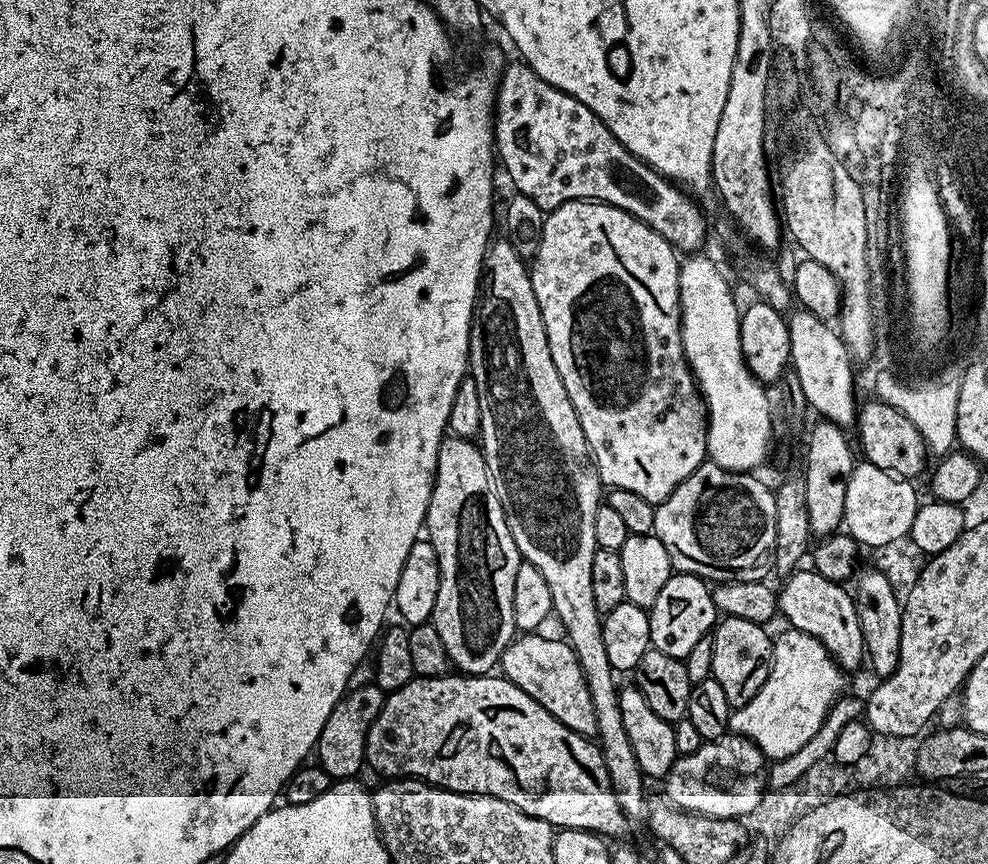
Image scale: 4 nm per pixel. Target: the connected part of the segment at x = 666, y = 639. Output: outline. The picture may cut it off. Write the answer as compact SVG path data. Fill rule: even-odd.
M689 572L673 574L666 586L662 586L658 602L654 602L648 612L652 647L662 654L670 654L670 658L685 661L690 650L694 650L694 645L713 631L717 620L718 613L712 601L711 587L699 576L692 576Z

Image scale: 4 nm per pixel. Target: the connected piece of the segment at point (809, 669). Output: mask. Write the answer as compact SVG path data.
M787 631L775 637L772 669L762 690L730 716L731 731L751 739L772 762L802 750L814 737L841 695L845 676L840 665L824 649L823 642L805 632Z

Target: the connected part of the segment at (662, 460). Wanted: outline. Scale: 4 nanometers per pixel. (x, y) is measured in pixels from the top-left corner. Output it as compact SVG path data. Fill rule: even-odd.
M595 200L567 201L549 211L544 217L540 244L536 247L535 256L530 260L532 285L534 294L538 298L538 306L542 310L542 318L550 342L550 354L554 358L554 366L558 366L562 386L566 386L566 394L570 394L570 402L578 414L582 434L586 434L588 449L592 452L592 459L601 481L608 488L634 490L634 494L642 494L642 498L646 498L653 506L665 500L691 472L705 463L708 451L706 405L703 396L700 395L696 377L688 367L688 359L684 356L684 343L680 333L681 263L677 249L650 225L643 224L629 212L624 212L614 205L597 203Z

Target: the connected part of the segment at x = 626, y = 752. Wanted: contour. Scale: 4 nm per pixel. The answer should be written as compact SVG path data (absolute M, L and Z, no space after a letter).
M594 532L582 534L582 562L570 562L568 570L564 570L562 562L546 562L546 558L542 558L544 556L542 550L536 548L536 552L532 552L532 548L526 548L522 540L519 540L516 545L521 557L527 563L534 565L542 573L542 578L546 578L550 586L555 619L560 619L565 632L563 635L576 651L576 657L584 671L590 698L594 702L598 747L604 759L612 789L618 798L618 806L629 821L647 821L650 803L648 804L648 796L644 793L646 777L644 771L638 766L638 758L634 758L634 746L630 746L630 738L622 722L620 688L618 683L616 684L617 677L610 666L610 658L606 658L606 646L602 642L602 613L594 606L594 585L590 583L590 566L594 563L594 554L597 550Z

